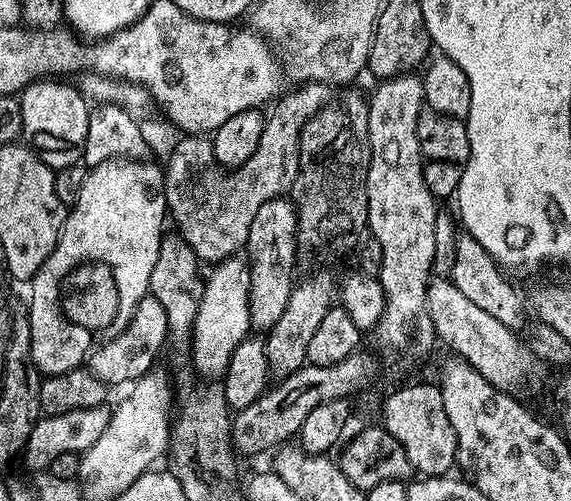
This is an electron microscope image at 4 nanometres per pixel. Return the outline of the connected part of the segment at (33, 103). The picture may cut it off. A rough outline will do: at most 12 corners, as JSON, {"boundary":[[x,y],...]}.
{"boundary":[[38,79],[18,94],[22,140],[47,166],[80,164],[91,109]]}

